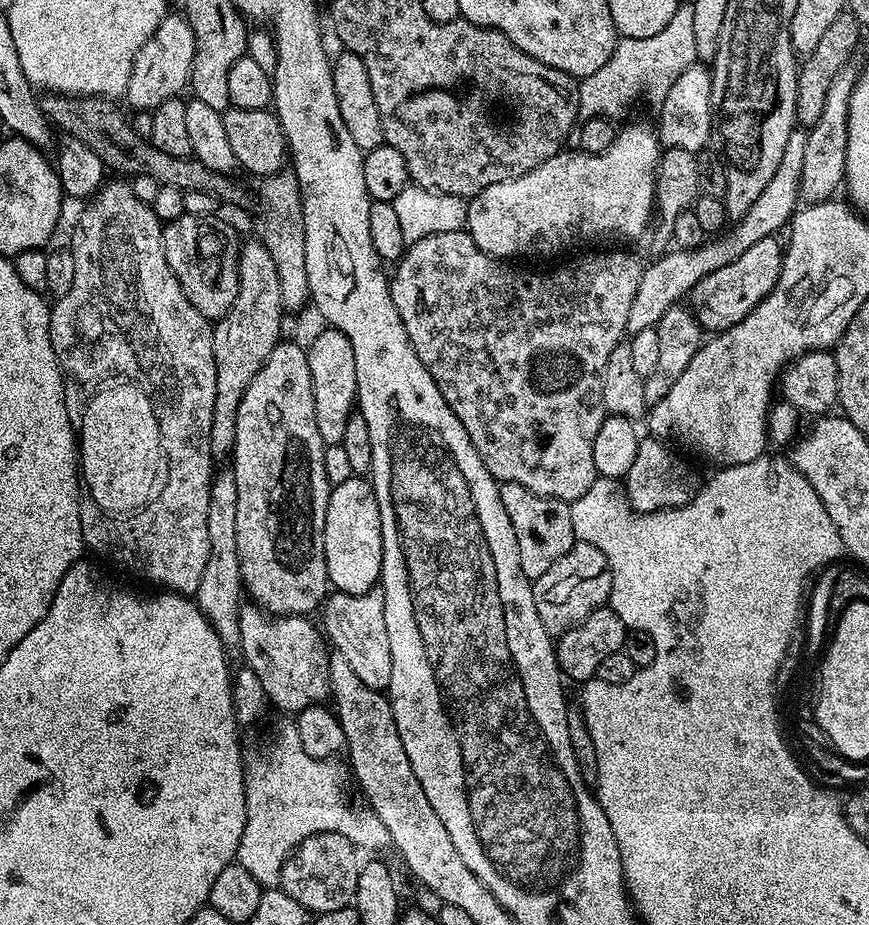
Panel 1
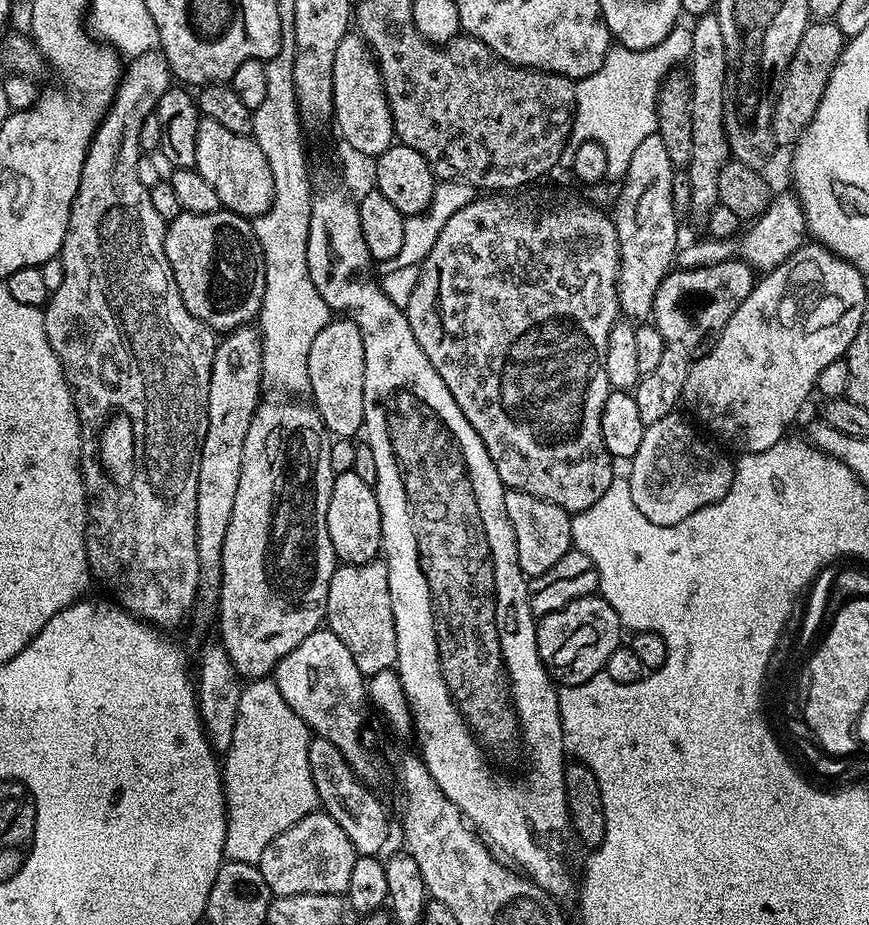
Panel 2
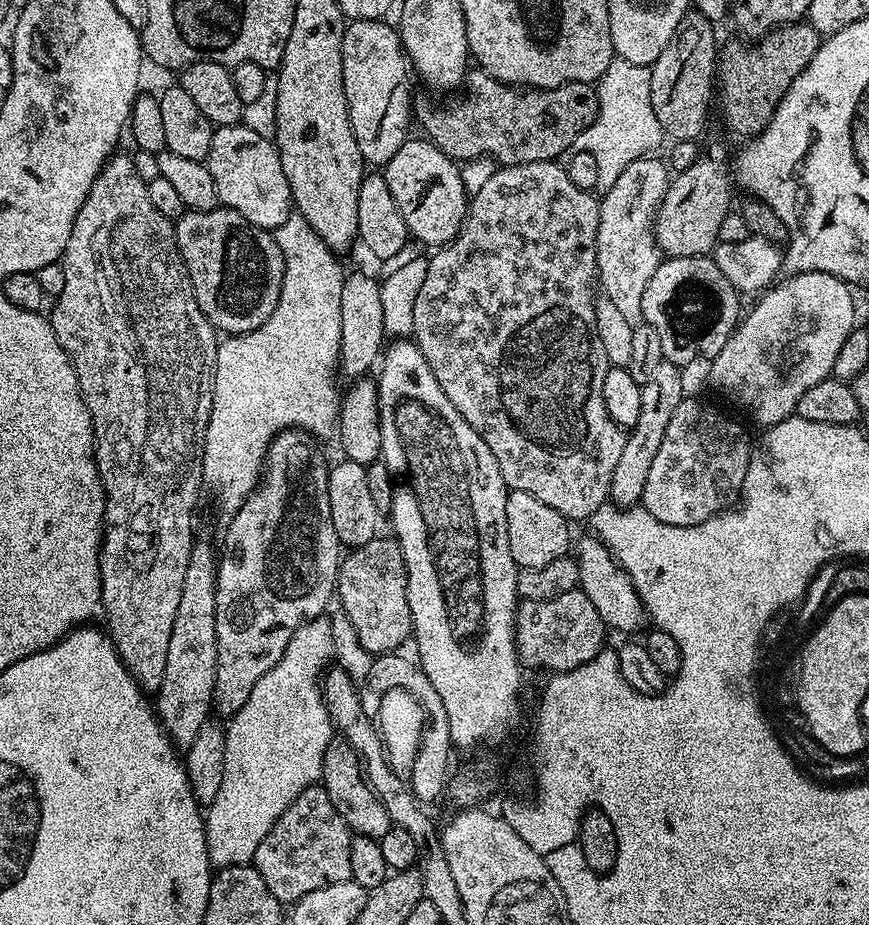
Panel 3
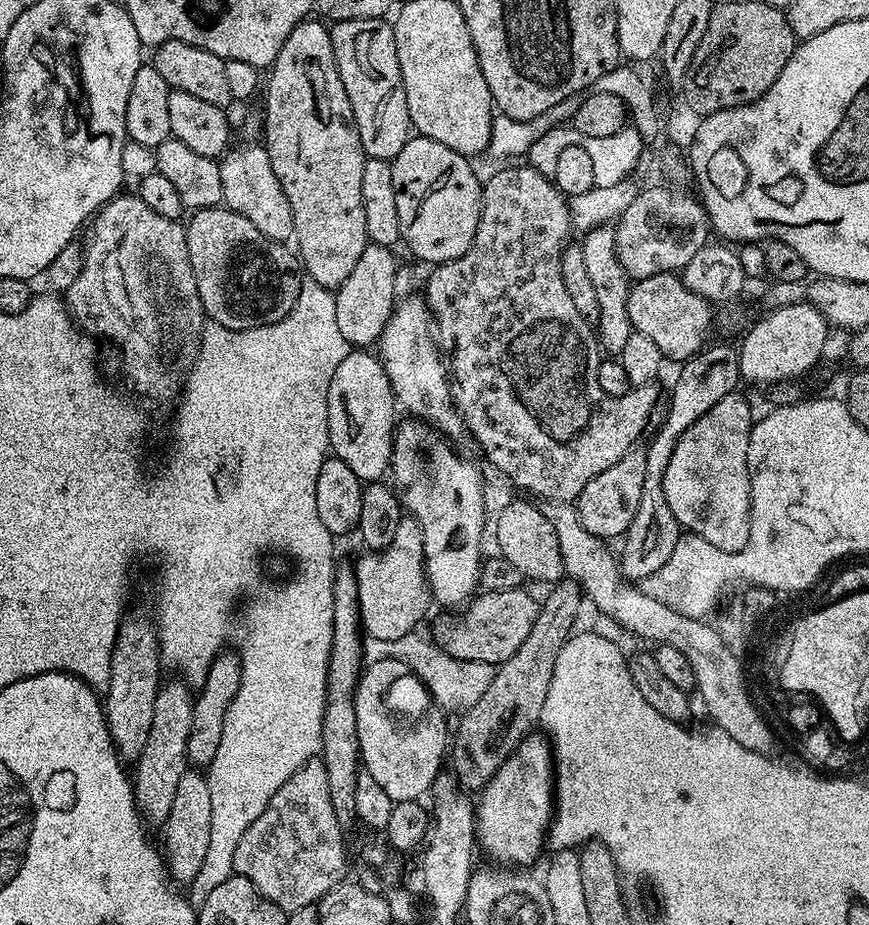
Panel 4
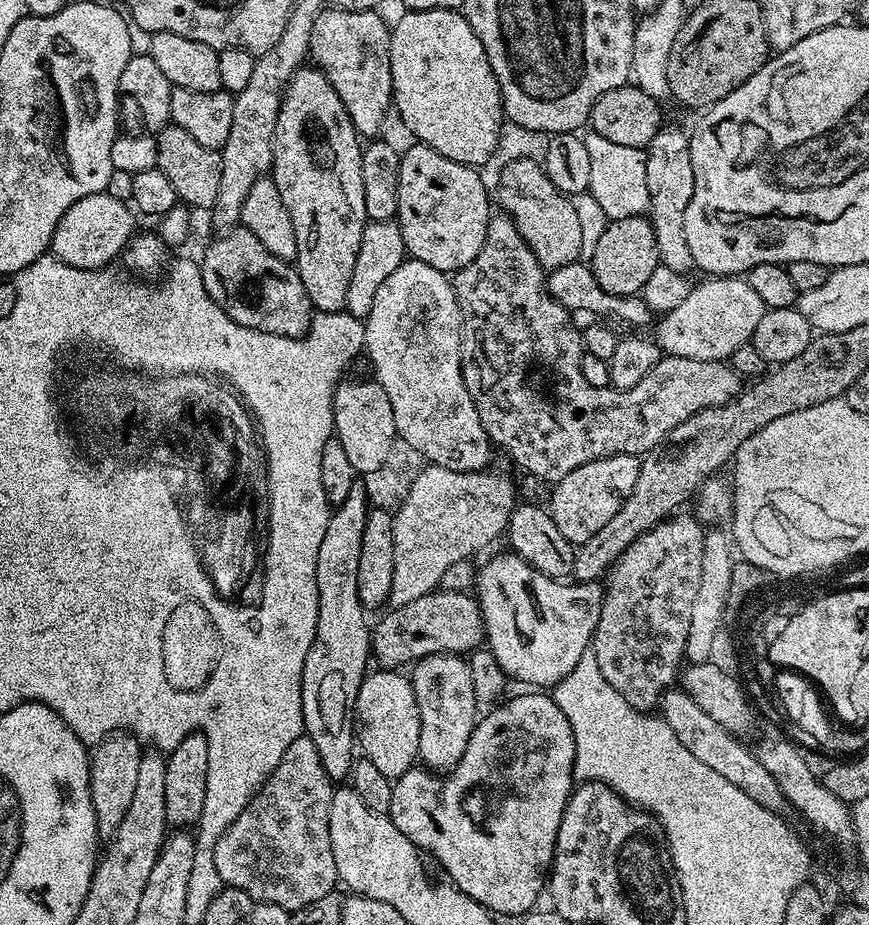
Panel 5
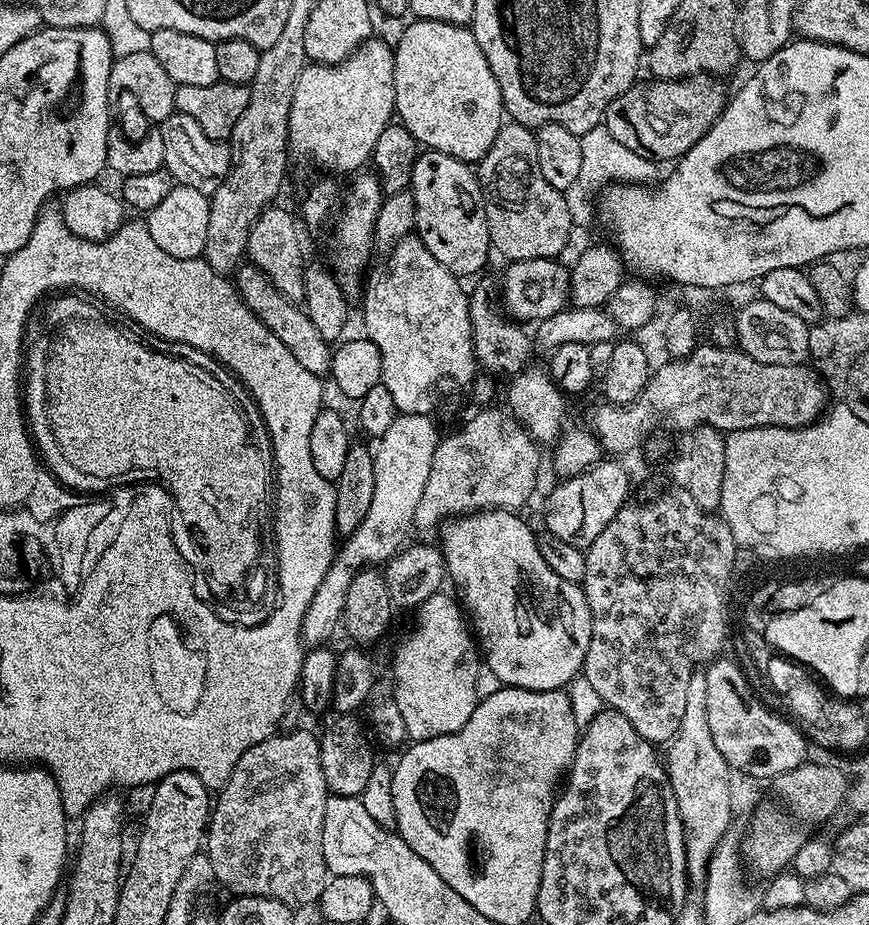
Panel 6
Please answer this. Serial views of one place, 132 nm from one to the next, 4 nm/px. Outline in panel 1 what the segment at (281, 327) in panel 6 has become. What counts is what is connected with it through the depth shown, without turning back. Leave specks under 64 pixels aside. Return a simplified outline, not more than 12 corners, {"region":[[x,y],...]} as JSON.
{"region":[[215,215],[179,216],[164,257],[210,322],[238,298],[241,241]]}

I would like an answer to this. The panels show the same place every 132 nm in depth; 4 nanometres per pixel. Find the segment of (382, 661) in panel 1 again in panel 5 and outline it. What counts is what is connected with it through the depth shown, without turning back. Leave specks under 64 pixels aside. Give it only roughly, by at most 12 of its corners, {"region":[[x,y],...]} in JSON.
{"region":[[428,464],[392,517],[392,608],[505,535],[506,473]]}

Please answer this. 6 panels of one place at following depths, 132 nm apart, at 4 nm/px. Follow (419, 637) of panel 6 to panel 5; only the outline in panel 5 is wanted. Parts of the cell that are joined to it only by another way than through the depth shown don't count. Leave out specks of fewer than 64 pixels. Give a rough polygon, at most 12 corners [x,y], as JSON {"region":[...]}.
{"region":[[463,655],[417,660],[419,759],[450,770],[478,719]]}

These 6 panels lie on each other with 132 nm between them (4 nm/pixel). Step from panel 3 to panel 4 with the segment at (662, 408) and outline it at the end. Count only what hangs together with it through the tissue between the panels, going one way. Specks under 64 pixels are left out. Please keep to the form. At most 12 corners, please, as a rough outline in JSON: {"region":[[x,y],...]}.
{"region":[[636,446],[586,482],[582,526],[623,537],[634,522],[646,454]]}

